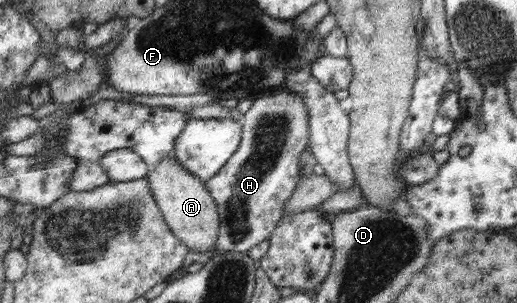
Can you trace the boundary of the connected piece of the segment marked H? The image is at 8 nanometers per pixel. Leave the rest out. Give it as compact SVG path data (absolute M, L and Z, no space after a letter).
M290 90L255 97L242 121L241 148L216 177L205 182L221 216L216 251L247 253L272 236L285 215L286 201L300 184L301 156L309 143L309 107Z

